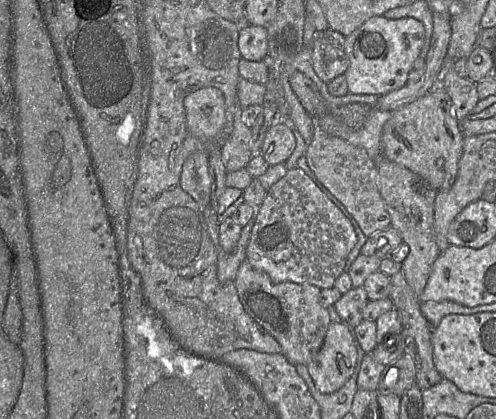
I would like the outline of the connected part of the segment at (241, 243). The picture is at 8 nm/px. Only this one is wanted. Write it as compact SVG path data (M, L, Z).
M256 216L242 227L238 243L231 252L222 249L221 245L217 247L217 278L220 282L234 282L240 264L246 259L246 248L255 220Z

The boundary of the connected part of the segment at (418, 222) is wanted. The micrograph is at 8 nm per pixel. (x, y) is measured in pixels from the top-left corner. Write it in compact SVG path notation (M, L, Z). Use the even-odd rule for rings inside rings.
M382 153L373 160L376 162L378 187L390 215L391 226L399 231L403 243L409 246L409 254L401 264L401 272L415 295L420 297L440 254L434 231L434 205L438 191L420 175L388 160Z

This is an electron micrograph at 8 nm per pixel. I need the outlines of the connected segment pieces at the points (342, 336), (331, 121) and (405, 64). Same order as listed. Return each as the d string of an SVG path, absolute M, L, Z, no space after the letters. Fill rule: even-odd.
M331 322L323 344L308 363L308 371L323 394L338 391L352 376L357 350L348 329Z
M294 70L289 83L299 102L313 119L313 129L347 141L351 133L360 130L371 114L371 107L361 103L330 105L315 83L305 74Z
M370 17L345 39L349 66L344 75L348 92L381 96L404 86L413 63L421 54L423 43L424 26L415 18Z

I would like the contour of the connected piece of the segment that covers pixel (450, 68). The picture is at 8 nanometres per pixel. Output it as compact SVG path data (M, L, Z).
M447 56L437 74L436 87L443 88L451 98L453 113L460 122L467 118L470 111L480 100L476 83L468 77L460 77L454 70L454 63Z

